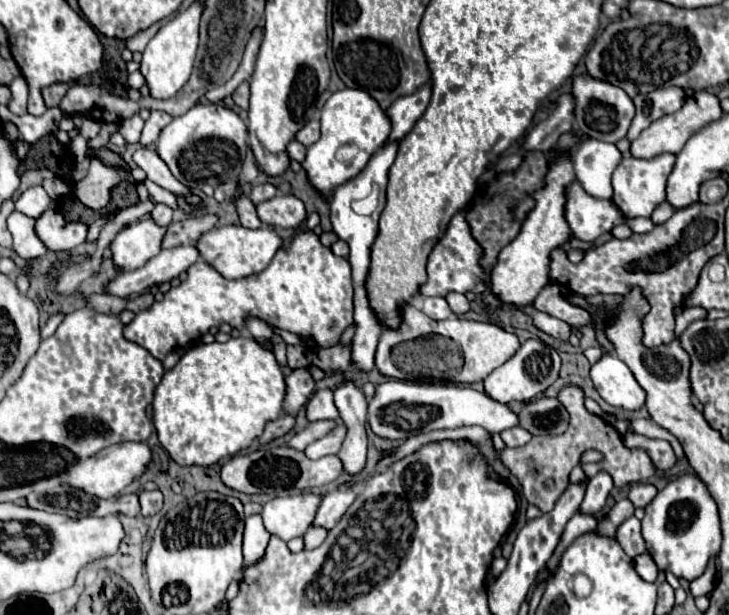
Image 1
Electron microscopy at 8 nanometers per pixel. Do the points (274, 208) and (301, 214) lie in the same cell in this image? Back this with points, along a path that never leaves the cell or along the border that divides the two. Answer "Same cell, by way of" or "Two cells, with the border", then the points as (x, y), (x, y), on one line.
Same cell, by way of (286, 200)

